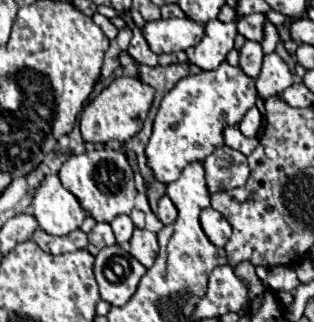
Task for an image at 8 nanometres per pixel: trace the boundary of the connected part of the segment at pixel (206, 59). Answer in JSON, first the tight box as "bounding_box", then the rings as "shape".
{"bounding_box":[186,20,236,70],"shape":[[[210,20],[206,26],[206,34],[198,46],[186,50],[188,60],[202,70],[216,70],[224,60],[226,54],[234,48],[236,24],[222,24],[220,20]]]}

